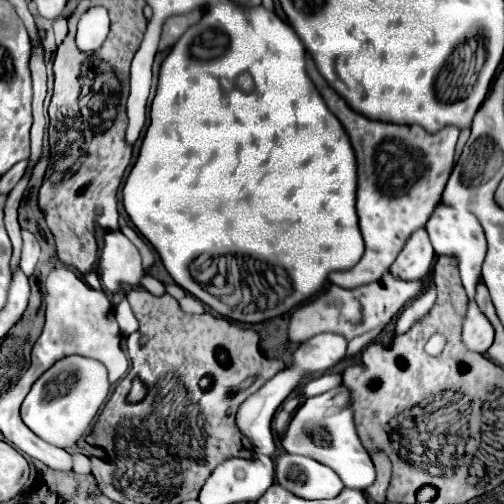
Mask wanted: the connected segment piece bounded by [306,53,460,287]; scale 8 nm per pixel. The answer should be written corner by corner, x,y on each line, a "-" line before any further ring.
306,53
306,69
316,89
324,97
328,109
344,125
358,159
358,193
356,211
360,231
364,237
364,255
348,271
334,271
328,275
330,283
340,287
360,287
378,281
394,263
410,233
424,227
432,211
440,203
444,185
452,173
454,147
460,135
458,127
444,127
438,133
428,133
420,125
396,125
372,121
354,109
320,77
312,57

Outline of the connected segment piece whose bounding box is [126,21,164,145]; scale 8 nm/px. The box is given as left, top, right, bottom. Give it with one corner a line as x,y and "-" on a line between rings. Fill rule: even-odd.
148,21
144,39
140,43
140,49
136,51
132,59
132,69
130,69
130,97
128,97
128,129
126,129
126,141
132,145
144,123
146,123
146,103
150,95
150,85
152,85
152,61
158,51
158,39
160,39
160,29
164,21

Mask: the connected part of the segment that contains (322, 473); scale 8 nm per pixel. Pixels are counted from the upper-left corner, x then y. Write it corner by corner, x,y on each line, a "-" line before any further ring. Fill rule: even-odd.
290,453
276,459
276,481
302,499
332,499
344,487
330,467

